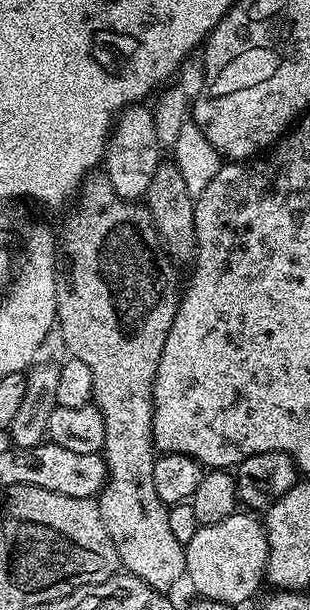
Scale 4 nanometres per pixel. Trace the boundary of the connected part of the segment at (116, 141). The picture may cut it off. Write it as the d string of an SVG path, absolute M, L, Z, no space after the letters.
M132 106L118 113L111 139L107 142L105 157L105 175L112 184L113 191L132 202L142 201L146 197L149 182L153 182L153 174L157 174L157 166L161 163L161 146L157 142L153 111L150 107L143 107L147 106Z

